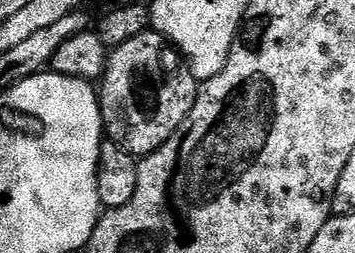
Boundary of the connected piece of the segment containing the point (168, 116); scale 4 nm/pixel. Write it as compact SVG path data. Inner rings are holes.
M147 30L124 42L109 53L100 81L102 126L109 143L119 144L135 158L164 146L190 119L199 87L178 49L159 32Z

